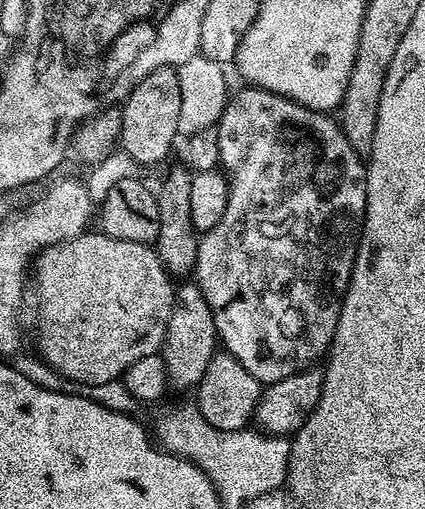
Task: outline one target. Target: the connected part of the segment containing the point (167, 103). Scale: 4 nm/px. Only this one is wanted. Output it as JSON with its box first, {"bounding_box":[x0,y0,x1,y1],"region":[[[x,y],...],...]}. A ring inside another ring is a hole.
{"bounding_box":[117,68,181,165],"region":[[[176,68],[153,69],[153,73],[149,73],[149,77],[142,79],[131,90],[131,94],[127,96],[122,107],[121,128],[117,138],[122,151],[135,159],[139,165],[157,163],[165,158],[171,149],[171,142],[179,135],[181,86]]]}

